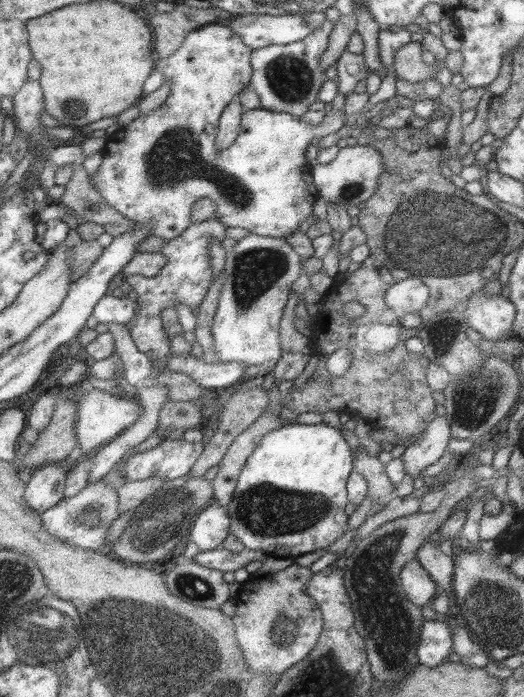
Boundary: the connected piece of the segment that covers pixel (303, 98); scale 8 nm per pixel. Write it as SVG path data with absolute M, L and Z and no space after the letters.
M325 20L319 29L299 41L251 50L252 73L248 87L257 94L261 109L283 112L299 118L318 100L319 87L325 79L324 70L319 68L319 57L327 49L328 36L333 26L333 22Z

